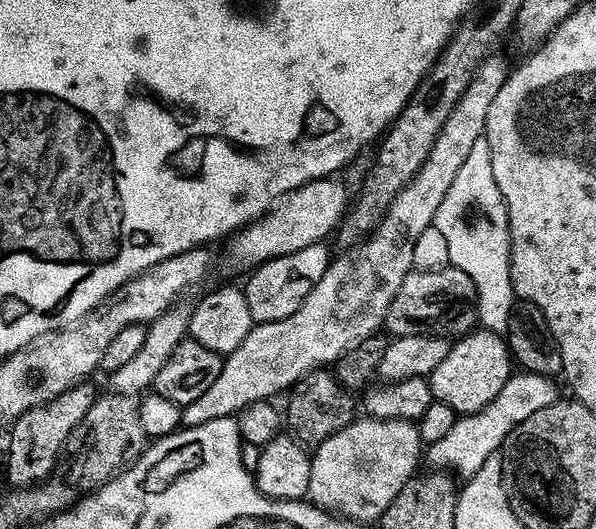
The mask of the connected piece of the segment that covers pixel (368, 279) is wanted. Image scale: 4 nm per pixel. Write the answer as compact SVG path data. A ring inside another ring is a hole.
M492 54L483 59L453 114L441 128L429 158L397 198L393 198L375 231L356 243L349 256L332 259L321 282L309 290L301 306L289 314L289 318L255 324L245 342L241 342L237 350L226 353L223 369L213 386L209 386L197 402L189 402L182 409L181 420L186 427L201 426L213 422L213 418L235 416L248 404L256 404L259 400L270 401L275 398L271 396L286 393L308 372L334 365L347 351L380 331L379 323L386 318L391 303L397 300L402 279L413 271L413 242L417 242L421 230L434 225L437 206L441 206L445 194L449 194L449 186L458 181L461 166L472 159L475 143L478 140L480 143L487 126L489 106L508 75L505 57Z

